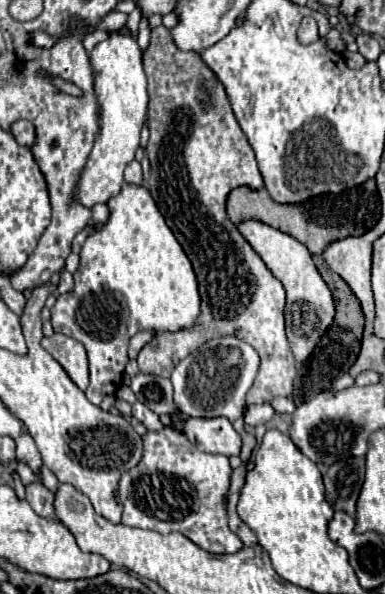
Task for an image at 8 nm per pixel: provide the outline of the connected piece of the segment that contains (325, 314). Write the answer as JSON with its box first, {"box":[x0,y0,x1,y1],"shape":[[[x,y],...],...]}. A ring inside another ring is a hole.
{"box":[237,220,335,362],"shape":[[[243,220],[237,224],[237,230],[251,244],[251,248],[259,254],[259,258],[265,262],[265,266],[271,270],[271,274],[285,286],[285,292],[287,292],[285,312],[289,312],[289,322],[287,322],[289,336],[287,338],[289,338],[295,360],[297,362],[307,360],[307,356],[313,352],[313,348],[317,346],[323,332],[333,322],[335,306],[333,306],[331,290],[319,276],[309,250],[293,236],[289,236],[281,230],[275,230],[273,226],[259,222],[259,220]]]}

